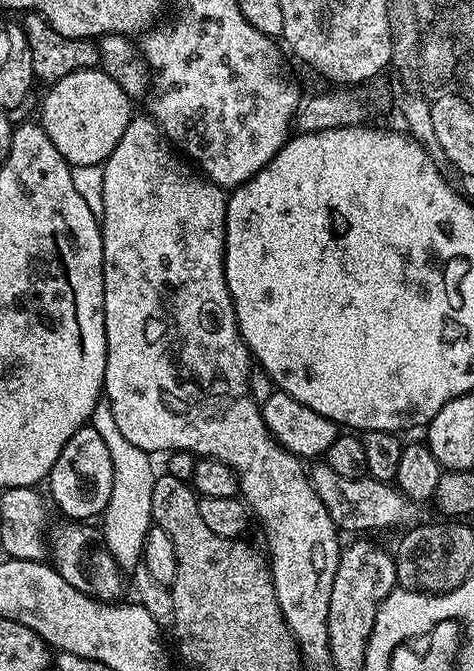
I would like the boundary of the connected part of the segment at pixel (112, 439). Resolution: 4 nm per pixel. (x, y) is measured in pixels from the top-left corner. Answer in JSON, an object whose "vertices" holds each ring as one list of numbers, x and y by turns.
{"vertices":[[102,398,96,404,90,426,98,430,102,442,106,442,106,450,110,450,110,462,114,462,114,486,110,490,110,502,102,513,104,545,108,547,120,569,132,570,141,563,146,534,154,527,152,495,158,472,157,469,152,469,153,457,123,436,118,422,114,422,114,410,110,410,107,399]]}

